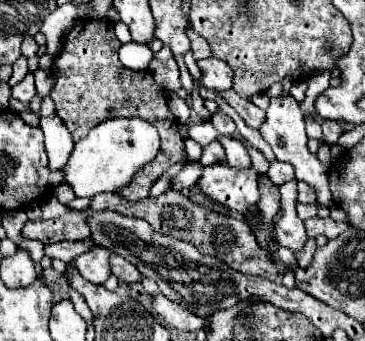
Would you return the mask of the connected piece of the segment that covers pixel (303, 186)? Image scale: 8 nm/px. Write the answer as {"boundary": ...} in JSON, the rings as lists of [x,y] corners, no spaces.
{"boundary":[[[300,182],[300,184],[298,184],[298,202],[316,204],[316,190],[314,190],[310,184]]]}

